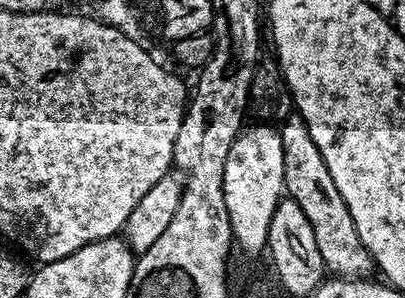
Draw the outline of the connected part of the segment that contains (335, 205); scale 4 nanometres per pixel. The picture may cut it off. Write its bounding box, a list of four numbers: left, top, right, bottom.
[280,113,373,278]

